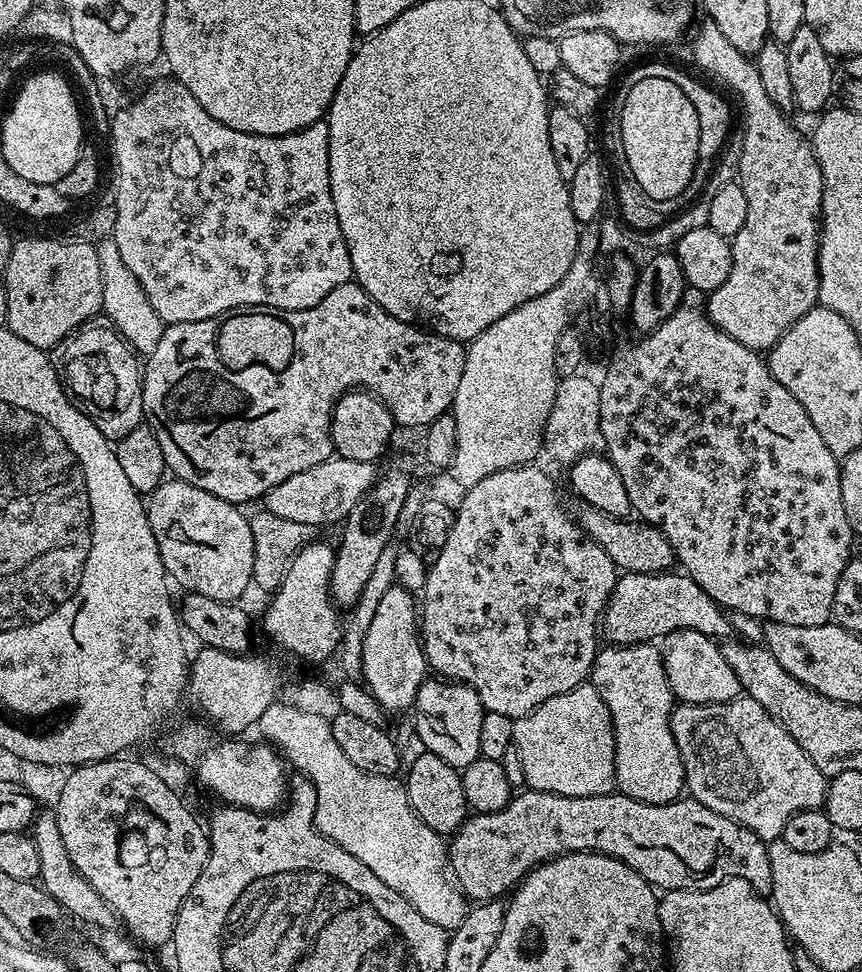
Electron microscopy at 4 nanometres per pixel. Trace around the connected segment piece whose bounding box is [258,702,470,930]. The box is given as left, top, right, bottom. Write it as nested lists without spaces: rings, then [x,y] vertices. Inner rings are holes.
[[[277,702],[270,705],[266,714],[262,714],[258,725],[263,739],[267,743],[275,746],[281,757],[289,765],[296,767],[297,773],[311,776],[318,802],[316,803],[316,831],[321,832],[326,838],[338,842],[342,850],[354,854],[354,858],[360,859],[369,870],[374,870],[390,890],[402,894],[422,918],[434,922],[434,926],[442,926],[446,930],[451,930],[462,926],[466,918],[470,901],[459,887],[454,883],[450,875],[450,865],[448,863],[449,845],[445,837],[440,836],[418,814],[414,814],[414,806],[410,806],[410,798],[406,794],[403,783],[399,779],[390,776],[375,776],[369,772],[358,770],[346,754],[338,747],[338,742],[334,742],[332,725],[329,717],[318,714],[304,713],[295,708],[291,703]]]

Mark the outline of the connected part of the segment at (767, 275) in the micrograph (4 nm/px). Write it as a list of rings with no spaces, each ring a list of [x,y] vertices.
[[[707,18],[701,19],[702,22],[695,29],[696,37],[692,40],[692,56],[696,59],[696,64],[704,72],[709,72],[716,80],[721,80],[728,88],[736,91],[736,96],[740,99],[740,104],[744,107],[744,129],[742,135],[742,158],[740,159],[740,174],[738,182],[742,186],[742,190],[746,190],[746,226],[742,226],[742,230],[738,230],[738,234],[731,237],[732,246],[732,265],[730,266],[730,274],[726,278],[726,282],[722,282],[722,286],[718,286],[718,290],[707,293],[706,311],[712,320],[712,325],[718,330],[722,330],[730,338],[734,338],[734,342],[742,342],[742,346],[753,348],[754,351],[764,354],[775,346],[778,338],[782,338],[782,334],[786,334],[786,330],[790,330],[790,326],[794,326],[794,322],[798,322],[798,318],[802,318],[802,314],[806,314],[810,309],[817,307],[820,298],[820,207],[822,206],[822,190],[824,183],[822,182],[822,170],[820,163],[816,161],[816,150],[812,147],[809,137],[803,136],[790,121],[787,120],[785,109],[774,106],[774,102],[770,102],[769,95],[766,94],[765,87],[762,86],[762,78],[758,78],[758,70],[755,63],[745,53],[740,52],[737,47],[726,39],[726,34],[722,34],[722,30],[718,30],[718,26],[714,21]]]

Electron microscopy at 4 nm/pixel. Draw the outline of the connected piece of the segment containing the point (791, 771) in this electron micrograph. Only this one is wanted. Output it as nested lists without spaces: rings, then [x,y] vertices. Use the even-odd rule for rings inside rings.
[[[743,694],[729,704],[681,704],[672,710],[674,742],[682,754],[684,783],[691,799],[710,806],[718,814],[749,828],[765,842],[776,842],[783,837],[786,822],[799,812],[823,809],[824,795],[828,793],[828,780],[810,762],[810,754],[786,734],[786,730],[754,698]]]

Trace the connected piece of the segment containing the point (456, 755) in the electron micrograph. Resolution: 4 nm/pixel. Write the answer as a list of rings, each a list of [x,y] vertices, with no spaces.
[[[443,678],[425,679],[416,695],[415,712],[416,732],[424,743],[423,747],[442,758],[442,762],[463,770],[481,759],[478,741],[485,710],[480,695],[470,685]]]

